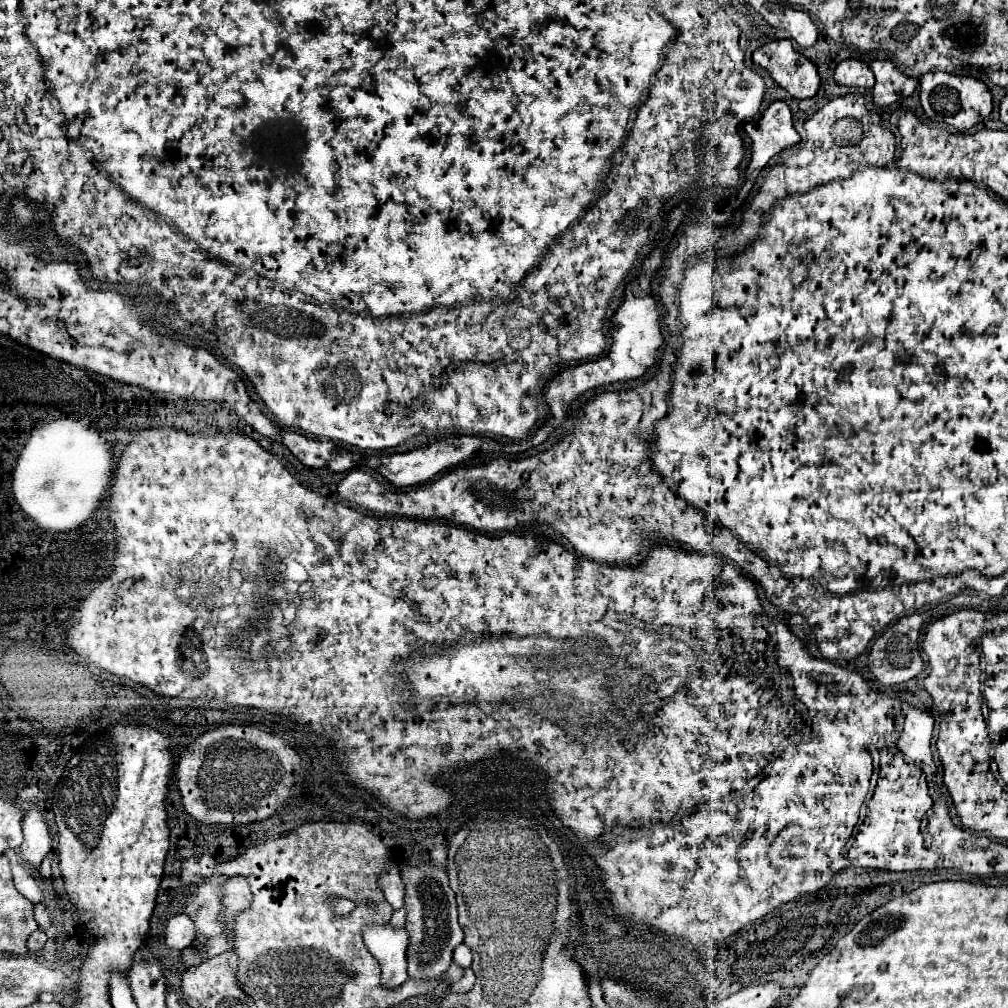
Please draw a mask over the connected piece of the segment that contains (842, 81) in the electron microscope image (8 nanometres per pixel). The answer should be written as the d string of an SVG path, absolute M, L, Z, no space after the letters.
M860 59L842 61L834 71L834 81L838 85L846 85L846 87L860 87L860 89L874 87L874 75L872 75L868 63L860 61Z

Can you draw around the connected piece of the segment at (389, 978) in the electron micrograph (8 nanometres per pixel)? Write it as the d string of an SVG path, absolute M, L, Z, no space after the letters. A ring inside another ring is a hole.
M366 925L362 929L364 943L368 951L378 959L382 969L382 985L398 987L406 981L406 951L410 935L406 927L384 925Z

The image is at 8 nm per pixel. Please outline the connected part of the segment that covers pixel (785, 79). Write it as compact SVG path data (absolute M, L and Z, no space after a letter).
M772 41L754 51L752 61L770 71L770 77L794 99L810 99L818 93L820 75L816 65L790 49L790 41Z

